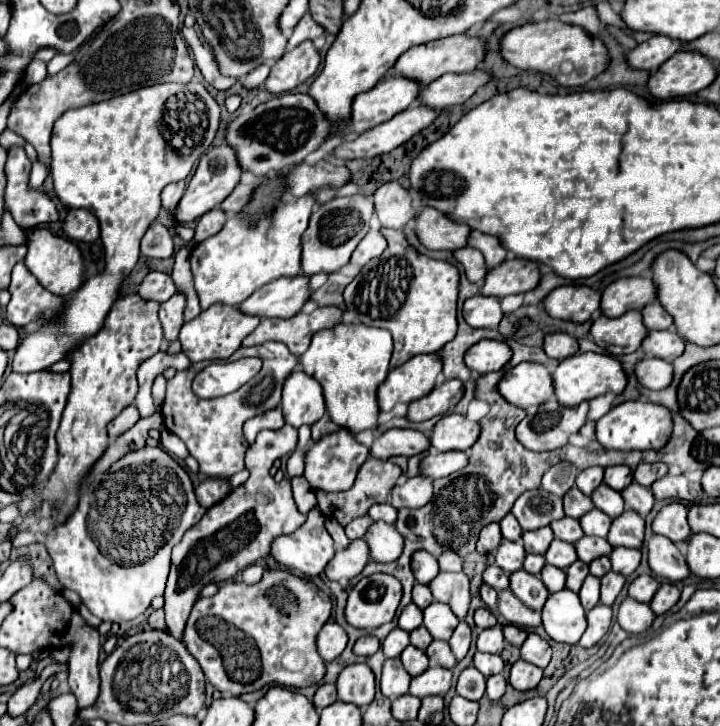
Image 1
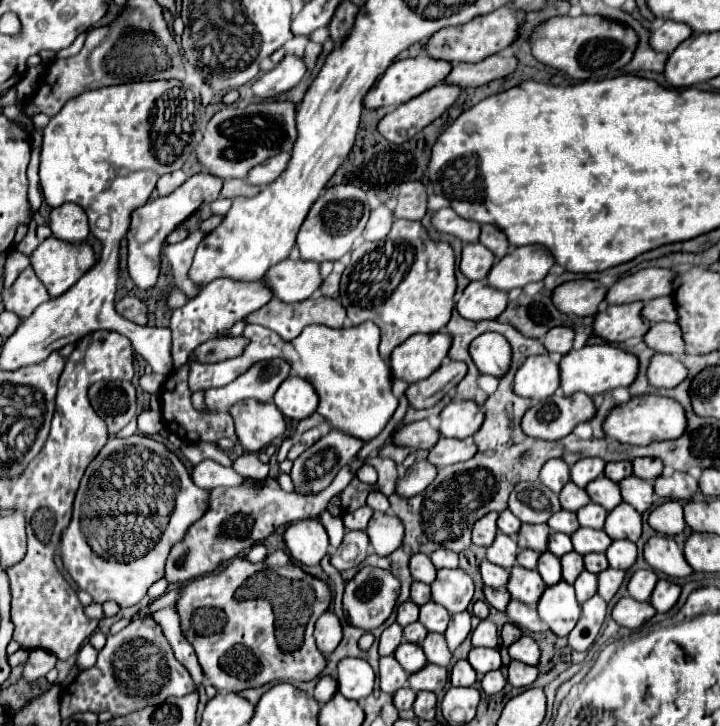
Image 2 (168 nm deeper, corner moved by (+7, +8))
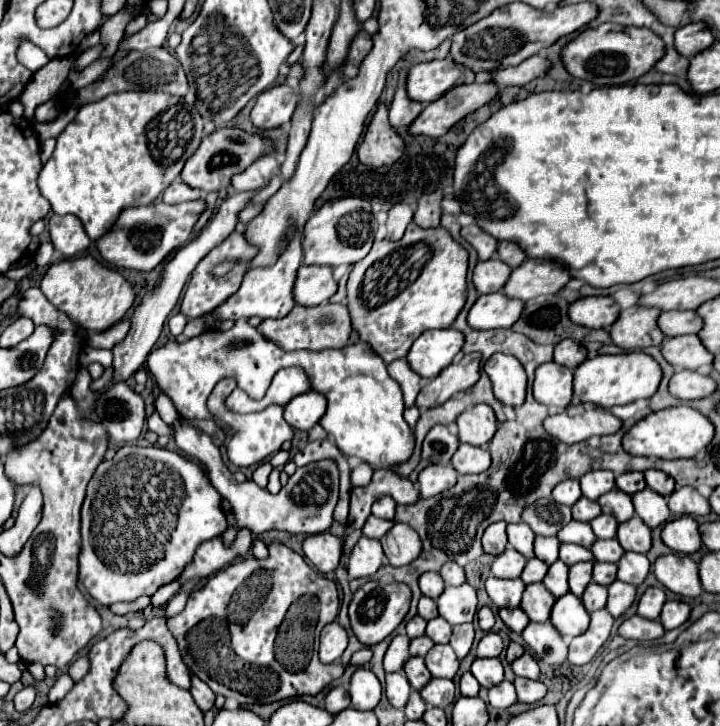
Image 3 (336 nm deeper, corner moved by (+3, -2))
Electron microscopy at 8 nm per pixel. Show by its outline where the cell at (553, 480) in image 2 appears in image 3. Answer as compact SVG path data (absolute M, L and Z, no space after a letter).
M564 480L552 492L552 498L558 504L566 504L566 506L574 506L576 500L580 500L580 496L582 496L582 490L578 480Z

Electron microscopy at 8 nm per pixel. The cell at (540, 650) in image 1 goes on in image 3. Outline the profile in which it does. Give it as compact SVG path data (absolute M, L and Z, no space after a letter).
M526 652L524 656L520 656L518 660L512 662L512 672L514 672L516 676L530 678L530 680L538 680L538 676L540 676L538 662L536 662L536 658L534 658L532 654L528 654L528 652Z

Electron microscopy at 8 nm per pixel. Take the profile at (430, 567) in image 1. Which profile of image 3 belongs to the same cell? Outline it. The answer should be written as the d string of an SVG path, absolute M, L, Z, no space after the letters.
M428 572L420 576L420 590L428 598L438 598L444 592L444 580L438 572Z

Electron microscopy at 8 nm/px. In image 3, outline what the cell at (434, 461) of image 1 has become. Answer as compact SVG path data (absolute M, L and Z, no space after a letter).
M462 444L454 458L452 458L452 466L460 472L460 474L476 474L476 472L484 472L488 470L492 464L490 452L486 448L478 448L478 446L470 446L470 444Z

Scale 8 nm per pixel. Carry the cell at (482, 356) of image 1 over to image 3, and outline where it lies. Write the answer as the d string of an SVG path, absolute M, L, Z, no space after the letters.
M494 354L486 364L484 364L486 374L492 380L494 386L494 396L512 408L518 408L526 400L526 388L528 388L528 378L522 368L522 364L506 354Z

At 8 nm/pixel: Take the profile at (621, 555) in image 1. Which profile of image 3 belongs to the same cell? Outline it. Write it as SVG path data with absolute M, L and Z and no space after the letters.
M626 552L624 558L618 562L618 580L640 586L644 582L644 578L650 572L650 560L646 558L646 554L638 554L638 552Z

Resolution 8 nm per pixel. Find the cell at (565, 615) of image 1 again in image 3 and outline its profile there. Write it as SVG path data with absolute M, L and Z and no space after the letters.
M568 592L556 600L556 604L552 608L552 622L562 636L574 638L588 630L590 614L586 612L586 608L578 596Z

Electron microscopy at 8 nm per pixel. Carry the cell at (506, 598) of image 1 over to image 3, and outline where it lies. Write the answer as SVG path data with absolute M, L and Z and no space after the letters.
M530 622L530 626L524 628L522 632L524 642L534 650L536 658L542 660L544 664L558 668L566 662L566 640L564 636L554 628L554 624L538 624Z

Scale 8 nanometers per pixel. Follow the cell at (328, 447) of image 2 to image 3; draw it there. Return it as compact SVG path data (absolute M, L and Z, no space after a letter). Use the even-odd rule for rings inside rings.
M184 418L174 420L172 426L174 426L176 446L186 456L202 462L202 466L206 468L206 472L210 476L212 486L232 506L232 514L236 518L236 524L228 526L226 532L222 534L224 546L232 546L232 542L236 540L236 534L242 528L248 528L252 532L252 538L256 538L258 534L262 534L266 530L284 530L290 534L320 534L332 526L332 522L334 522L332 514L334 514L334 508L338 502L338 468L334 462L320 460L320 462L308 464L304 468L298 468L294 472L294 476L290 476L288 484L282 486L282 490L276 496L272 496L266 488L258 488L250 480L246 480L244 484L238 484L234 480L232 472L224 466L224 462L220 458L220 450L212 444L212 440L206 432L202 432L194 424L184 422ZM292 486L294 486L294 500L292 500Z

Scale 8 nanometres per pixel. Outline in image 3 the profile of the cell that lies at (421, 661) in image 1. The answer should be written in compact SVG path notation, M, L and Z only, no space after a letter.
M410 658L404 664L404 672L406 672L406 678L408 678L408 682L410 682L410 686L414 690L422 690L422 686L426 686L428 680L432 678L428 674L428 668L424 666L424 660L422 658Z

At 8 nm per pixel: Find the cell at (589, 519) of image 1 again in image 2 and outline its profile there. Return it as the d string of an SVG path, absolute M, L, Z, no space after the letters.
M590 502L590 504L586 504L584 508L580 508L576 514L578 514L578 522L580 522L580 526L588 526L588 528L602 528L608 512L606 512L600 504Z

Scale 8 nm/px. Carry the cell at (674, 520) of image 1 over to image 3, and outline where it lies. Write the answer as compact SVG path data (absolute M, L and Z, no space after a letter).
M688 516L668 522L662 530L662 540L676 554L694 554L702 548L698 522Z

